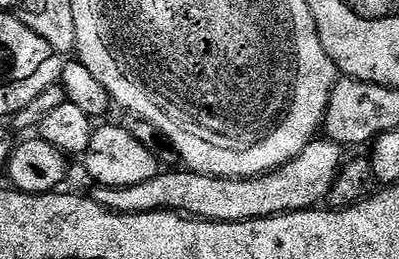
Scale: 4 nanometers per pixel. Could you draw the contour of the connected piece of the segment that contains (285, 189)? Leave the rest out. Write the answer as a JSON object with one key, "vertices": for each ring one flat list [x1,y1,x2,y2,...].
{"vertices":[[316,138,289,162,285,162,272,172,264,172,261,176,210,176,186,170,161,170,149,182,137,182,137,186,128,188,96,187,93,199,110,212,177,212,188,218,212,220,218,224,232,224,246,220,263,220,266,216,283,216,286,212,306,212,308,208,322,205,329,194,329,186,333,184,339,167,342,166,344,149,332,140]]}

